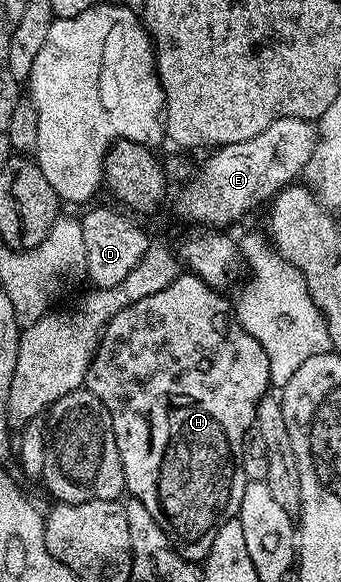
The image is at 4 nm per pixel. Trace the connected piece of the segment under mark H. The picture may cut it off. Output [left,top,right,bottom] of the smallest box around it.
[84,273,270,564]

